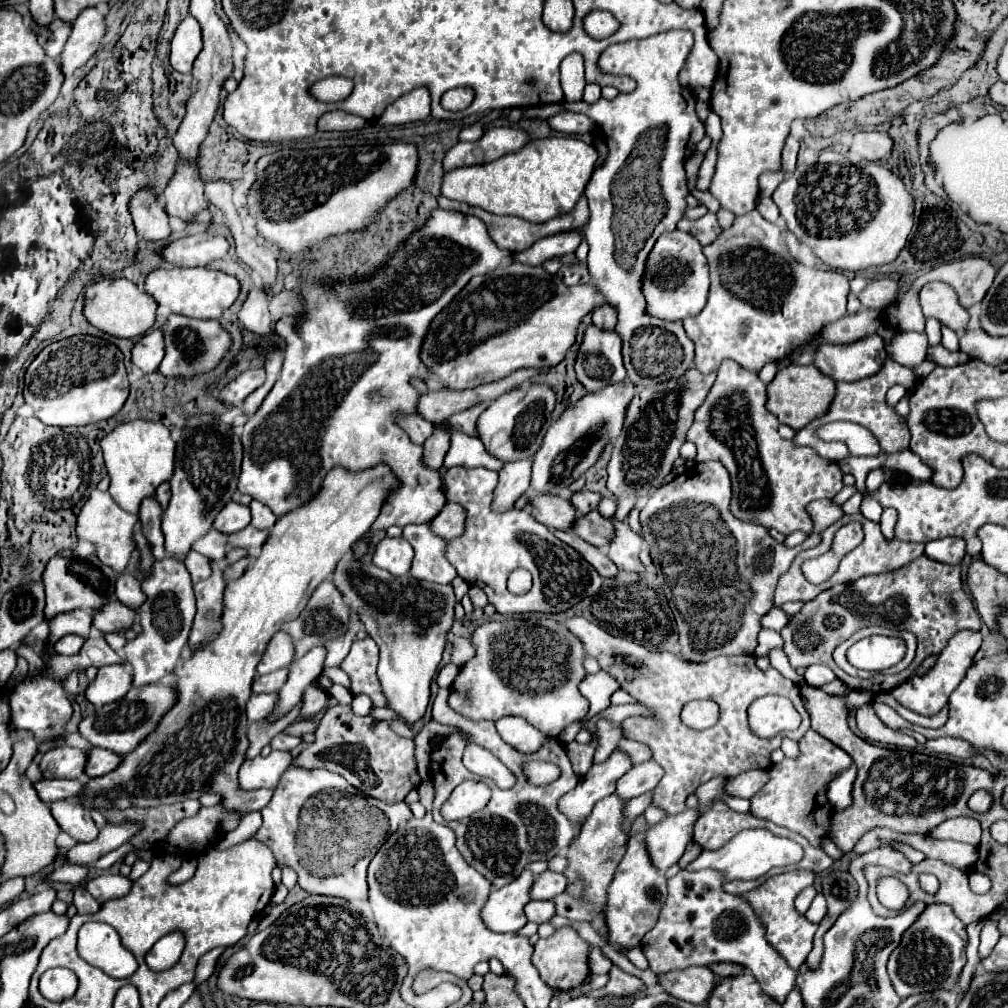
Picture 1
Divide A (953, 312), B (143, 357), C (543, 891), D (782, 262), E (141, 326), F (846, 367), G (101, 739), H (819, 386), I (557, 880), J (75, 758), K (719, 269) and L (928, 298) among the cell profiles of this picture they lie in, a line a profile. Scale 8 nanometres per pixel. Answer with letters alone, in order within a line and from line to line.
A L
B
C I
D K
E
F
G
H
J

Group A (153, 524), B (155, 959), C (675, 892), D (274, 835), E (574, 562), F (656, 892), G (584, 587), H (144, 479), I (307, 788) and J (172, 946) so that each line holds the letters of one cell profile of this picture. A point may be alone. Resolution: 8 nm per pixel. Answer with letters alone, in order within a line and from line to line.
A
B J
C
D I
E G
F
H

